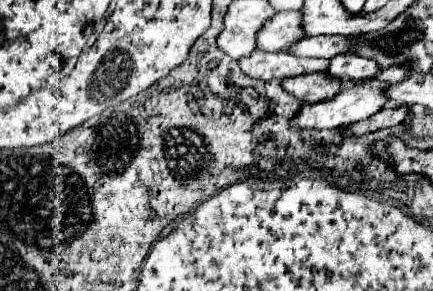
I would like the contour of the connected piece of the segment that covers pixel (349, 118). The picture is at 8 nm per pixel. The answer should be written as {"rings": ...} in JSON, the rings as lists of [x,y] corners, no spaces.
{"rings":[[[410,62],[406,64],[394,64],[386,70],[380,70],[380,74],[376,78],[372,78],[372,82],[364,82],[362,86],[344,86],[344,92],[340,92],[336,98],[328,100],[328,102],[318,102],[318,104],[304,104],[304,110],[300,110],[300,114],[292,120],[292,126],[298,128],[316,128],[316,130],[324,130],[324,128],[338,128],[338,126],[350,126],[354,122],[366,120],[374,114],[378,114],[382,108],[386,108],[388,104],[388,96],[384,94],[386,86],[392,84],[400,84],[404,82],[408,76],[412,74],[412,66]]]}

